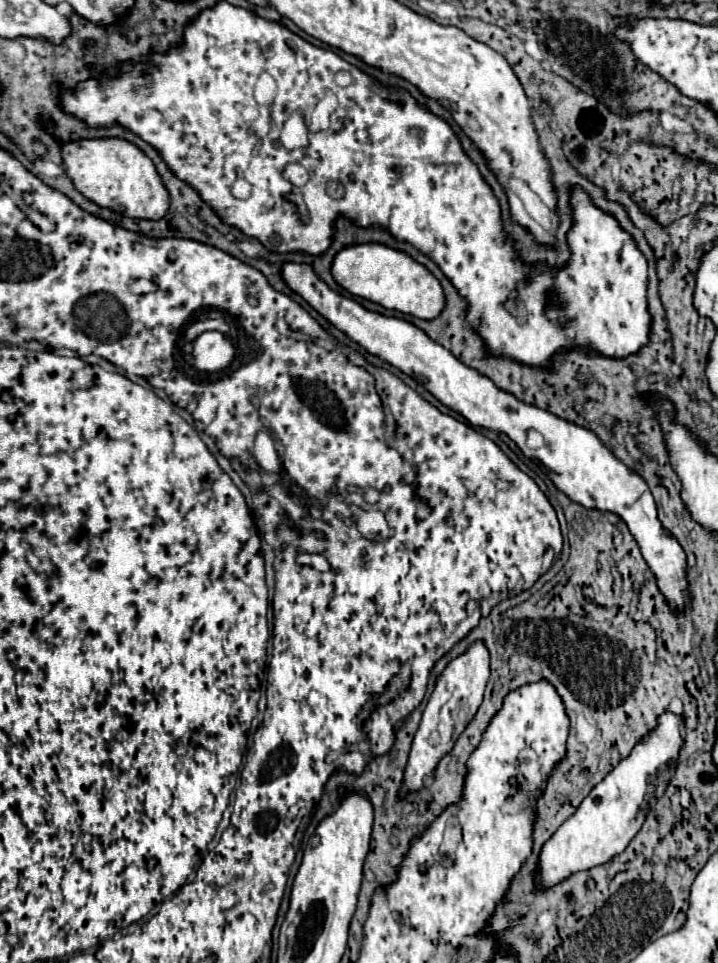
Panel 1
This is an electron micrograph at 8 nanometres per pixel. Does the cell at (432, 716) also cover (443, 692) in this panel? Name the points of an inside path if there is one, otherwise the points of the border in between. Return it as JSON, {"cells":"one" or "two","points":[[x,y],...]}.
{"cells":"one","points":[[436,703]]}

